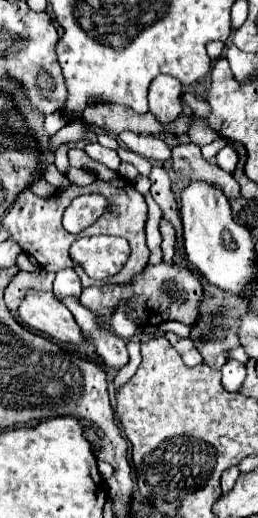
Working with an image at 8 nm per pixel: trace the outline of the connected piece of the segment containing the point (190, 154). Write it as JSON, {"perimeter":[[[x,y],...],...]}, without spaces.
{"perimeter":[[[184,143],[174,147],[172,153],[172,169],[186,173],[188,181],[208,181],[210,185],[216,185],[218,189],[224,191],[228,199],[238,199],[240,197],[240,185],[232,177],[232,173],[210,165],[202,153],[200,147],[194,143]]]}

